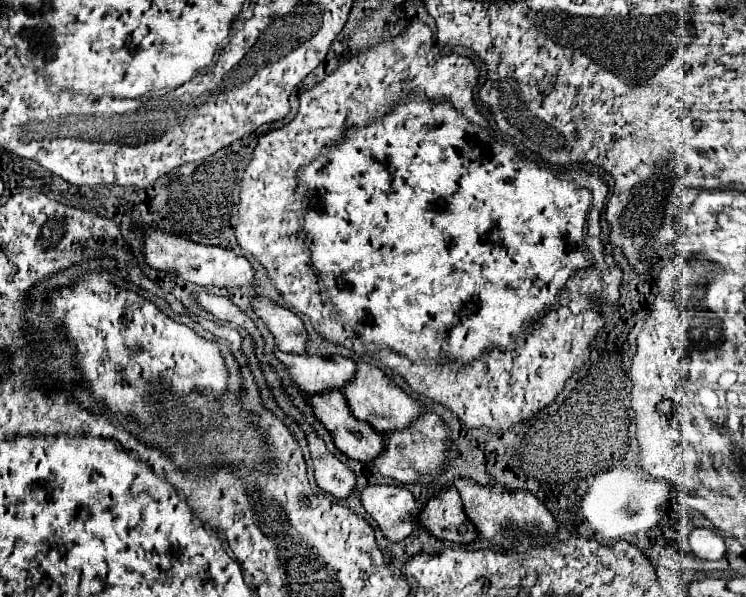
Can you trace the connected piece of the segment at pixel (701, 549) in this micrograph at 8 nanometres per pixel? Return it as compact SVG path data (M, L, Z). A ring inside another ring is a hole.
M693 528L689 536L689 548L699 560L721 560L725 556L723 538L709 528Z

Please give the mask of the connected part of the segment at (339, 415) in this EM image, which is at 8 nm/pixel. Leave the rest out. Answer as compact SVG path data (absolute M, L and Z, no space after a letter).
M331 390L327 394L315 394L315 396L309 398L309 404L313 406L315 416L331 432L335 446L341 452L345 452L349 458L355 458L355 460L361 460L361 462L371 462L371 460L375 460L375 456L379 456L379 452L383 448L383 440L387 440L387 434L363 424L363 420L355 420L355 416L351 416L351 410L347 408L345 396L339 390Z

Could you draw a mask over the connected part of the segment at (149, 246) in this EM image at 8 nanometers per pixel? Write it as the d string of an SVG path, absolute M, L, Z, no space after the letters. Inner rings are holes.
M145 230L145 260L149 266L165 272L173 272L187 282L205 288L251 288L255 282L255 270L245 256L219 246L205 246L189 242L181 236L171 236L163 230Z

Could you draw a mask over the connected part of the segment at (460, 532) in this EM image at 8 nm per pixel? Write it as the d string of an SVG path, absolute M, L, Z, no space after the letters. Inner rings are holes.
M455 488L443 490L419 512L419 522L435 538L469 544L477 538L477 528L463 512L463 500Z

